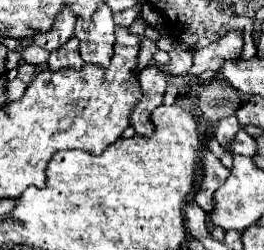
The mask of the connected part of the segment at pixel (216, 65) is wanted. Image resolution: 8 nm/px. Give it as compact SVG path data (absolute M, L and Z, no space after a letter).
M240 28L238 30L230 30L218 42L194 52L194 66L192 66L190 74L200 74L204 70L218 72L224 66L224 62L240 60L242 48L244 48L242 30Z

